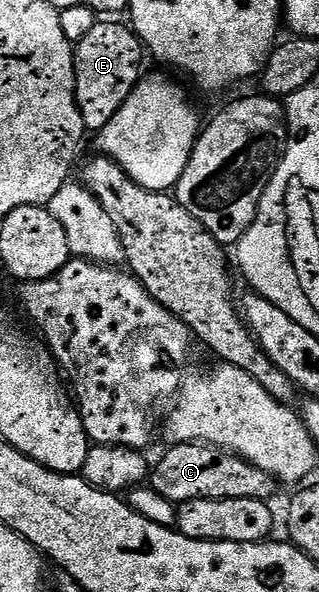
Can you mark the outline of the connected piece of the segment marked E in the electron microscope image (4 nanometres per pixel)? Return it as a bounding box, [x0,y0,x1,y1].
[73,20,143,131]

